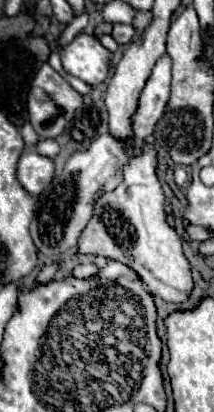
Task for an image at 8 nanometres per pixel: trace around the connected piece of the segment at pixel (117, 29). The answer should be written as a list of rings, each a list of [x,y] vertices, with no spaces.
[[[115,25],[111,35],[113,35],[113,39],[119,41],[119,43],[129,43],[131,37],[133,37],[133,33],[135,33],[135,29],[133,29],[131,25]]]

